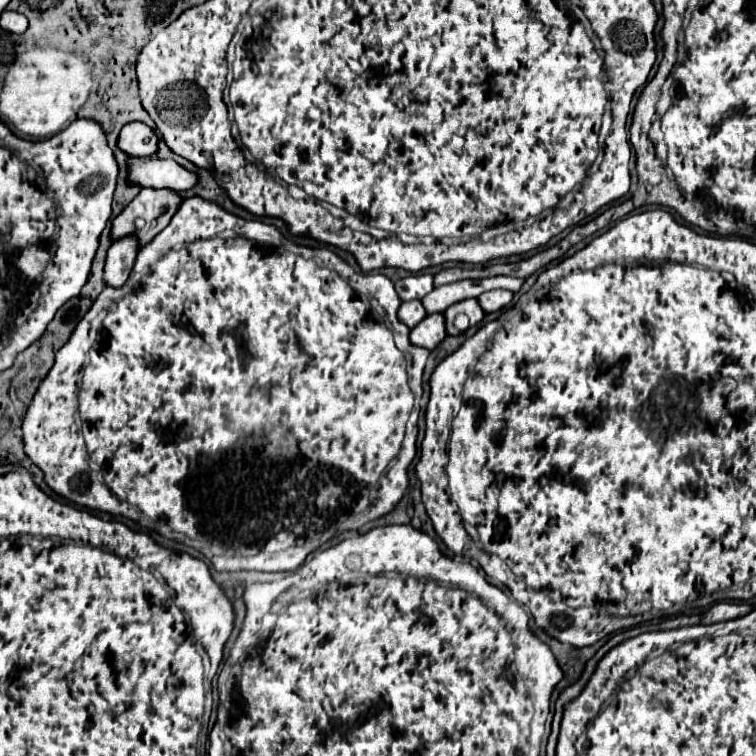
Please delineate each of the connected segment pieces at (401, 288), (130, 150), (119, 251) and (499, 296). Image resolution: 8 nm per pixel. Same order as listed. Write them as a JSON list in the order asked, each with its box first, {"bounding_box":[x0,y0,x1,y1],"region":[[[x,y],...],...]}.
[{"bounding_box":[396,275,432,301],"region":[[[410,275],[406,279],[396,281],[396,293],[402,301],[412,301],[412,299],[422,299],[432,291],[432,275]]]},{"bounding_box":[118,121,158,157],"region":[[[138,121],[124,125],[118,135],[118,147],[132,157],[152,157],[158,151],[156,143],[158,137],[154,135],[154,131]]]},{"bounding_box":[104,239,136,287],"region":[[[120,239],[120,243],[112,243],[108,249],[106,265],[104,265],[104,283],[108,287],[122,287],[132,271],[136,261],[136,247],[132,247],[132,239]]]},{"bounding_box":[478,291,512,313],"region":[[[490,291],[490,293],[480,295],[480,299],[478,299],[478,303],[480,303],[480,307],[482,307],[484,313],[500,311],[510,301],[512,301],[512,293],[510,291]]]}]

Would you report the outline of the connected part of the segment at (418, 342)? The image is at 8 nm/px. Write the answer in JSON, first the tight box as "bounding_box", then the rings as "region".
{"bounding_box":[410,315,446,349],"region":[[[426,315],[412,331],[410,331],[410,343],[424,349],[436,349],[446,337],[444,317],[442,315]]]}

